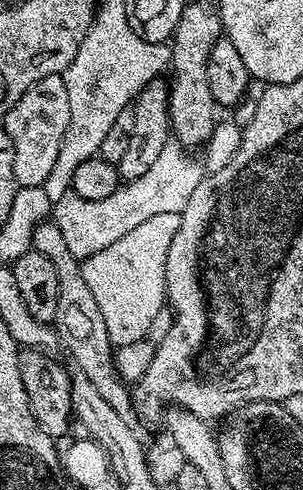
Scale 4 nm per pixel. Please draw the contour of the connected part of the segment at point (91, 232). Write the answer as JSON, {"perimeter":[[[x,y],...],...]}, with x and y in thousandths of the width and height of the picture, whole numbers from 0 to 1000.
{"perimeter":[[[558,286],[482,359],[406,373],[347,406],[277,408],[234,392],[205,400],[201,408],[175,414],[172,451],[215,488],[218,506],[274,531],[356,506],[432,467],[495,449],[495,441],[525,441],[535,433],[591,437],[614,424],[627,400],[640,400],[640,384],[653,384],[660,369],[680,361],[663,324],[630,322],[620,314],[630,312],[591,290]]]}

